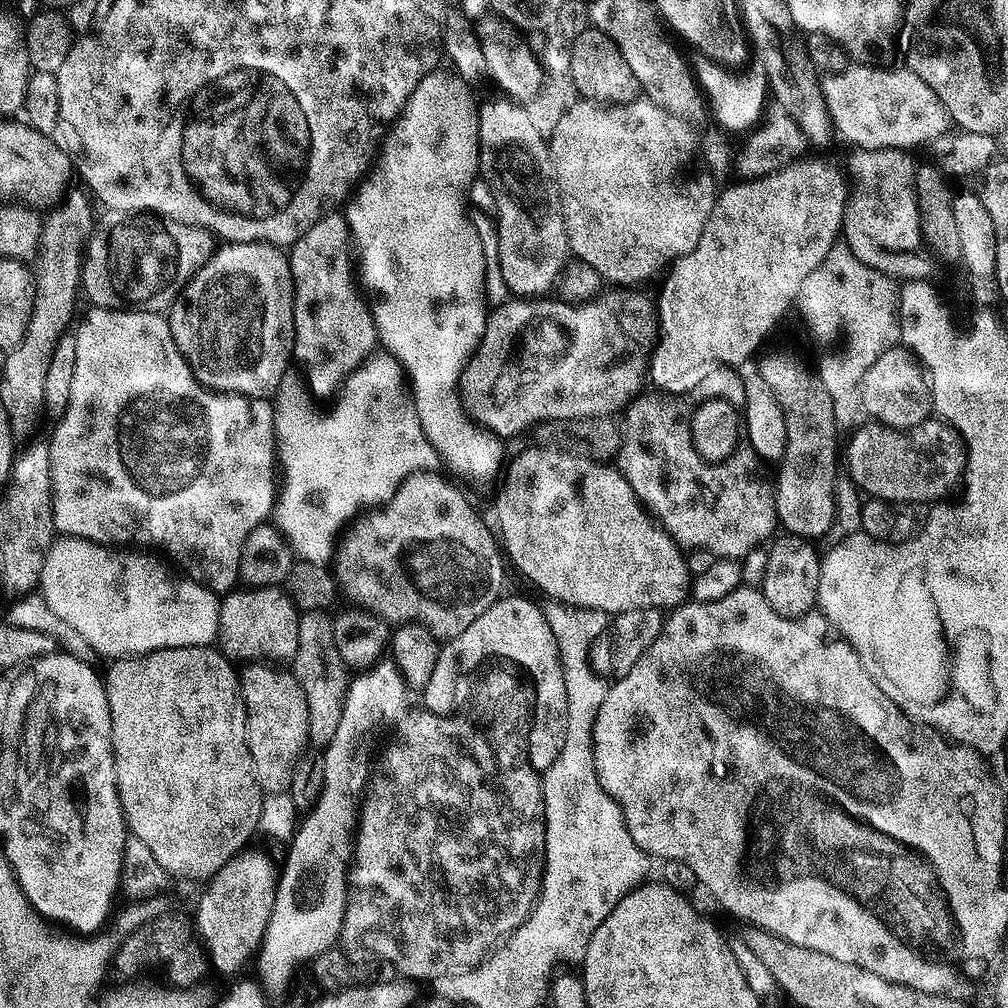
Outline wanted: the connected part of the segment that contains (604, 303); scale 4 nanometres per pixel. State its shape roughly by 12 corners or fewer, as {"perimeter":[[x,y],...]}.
{"perimeter":[[644,290],[491,309],[460,376],[477,424],[612,416],[646,384]]}

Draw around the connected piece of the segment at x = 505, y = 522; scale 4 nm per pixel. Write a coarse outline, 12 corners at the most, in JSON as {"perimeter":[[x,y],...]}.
{"perimeter":[[507,461],[499,543],[545,597],[689,599],[685,553],[619,468]]}

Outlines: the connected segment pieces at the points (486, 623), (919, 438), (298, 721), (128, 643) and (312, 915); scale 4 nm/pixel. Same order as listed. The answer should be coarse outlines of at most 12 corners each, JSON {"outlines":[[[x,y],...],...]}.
{"outlines":[[[501,595],[441,647],[423,707],[453,711],[460,675],[487,656],[536,683],[528,761],[566,742],[566,678],[543,607]],[[929,418],[861,423],[848,476],[865,497],[940,502],[961,483],[964,439]],[[291,671],[239,673],[256,781],[287,792],[309,747],[306,694]],[[60,536],[38,592],[100,658],[215,645],[221,597]],[[388,658],[348,681],[325,785],[287,841],[254,956],[265,997],[339,941],[360,743],[405,707]]]}

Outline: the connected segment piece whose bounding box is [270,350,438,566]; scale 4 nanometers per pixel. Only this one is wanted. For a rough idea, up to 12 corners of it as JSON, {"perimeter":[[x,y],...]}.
{"perimeter":[[383,350],[325,416],[275,393],[270,516],[297,561],[437,467],[404,367]]}

